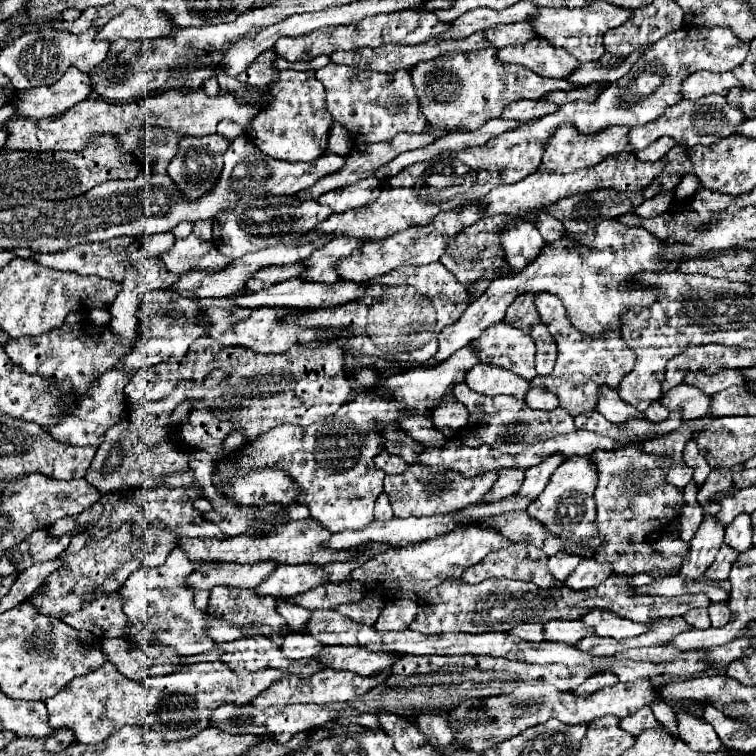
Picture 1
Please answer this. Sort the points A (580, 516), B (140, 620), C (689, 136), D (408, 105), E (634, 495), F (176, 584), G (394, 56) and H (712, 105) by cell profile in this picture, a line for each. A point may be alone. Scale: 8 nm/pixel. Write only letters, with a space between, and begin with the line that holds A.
A
B F
C H
D
E
G

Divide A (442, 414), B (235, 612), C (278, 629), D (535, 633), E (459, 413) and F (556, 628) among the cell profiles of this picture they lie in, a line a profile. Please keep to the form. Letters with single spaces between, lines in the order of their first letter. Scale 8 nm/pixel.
A E
B C
D
F

